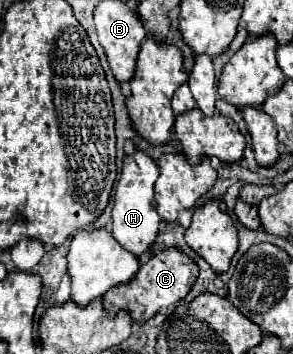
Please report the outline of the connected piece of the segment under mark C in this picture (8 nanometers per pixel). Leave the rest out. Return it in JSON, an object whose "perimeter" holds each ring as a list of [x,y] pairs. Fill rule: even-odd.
{"perimeter":[[[163,248],[163,250],[155,250],[153,254],[155,256],[151,256],[139,268],[139,272],[131,282],[125,282],[123,286],[113,286],[111,290],[107,290],[107,294],[103,296],[103,302],[109,314],[115,314],[117,310],[129,310],[133,320],[143,322],[153,314],[157,314],[161,308],[167,308],[179,302],[191,290],[191,286],[197,280],[199,266],[185,252],[181,252],[179,248]]]}

